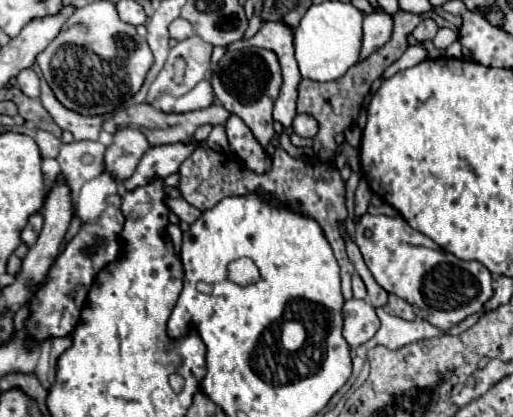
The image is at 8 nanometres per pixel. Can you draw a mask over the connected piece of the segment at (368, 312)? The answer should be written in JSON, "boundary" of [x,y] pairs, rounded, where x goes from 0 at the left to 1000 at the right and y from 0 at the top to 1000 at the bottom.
{"boundary":[[[682,717],[671,727],[671,813],[682,832],[713,823],[733,803],[737,789],[737,755],[717,722]]]}

